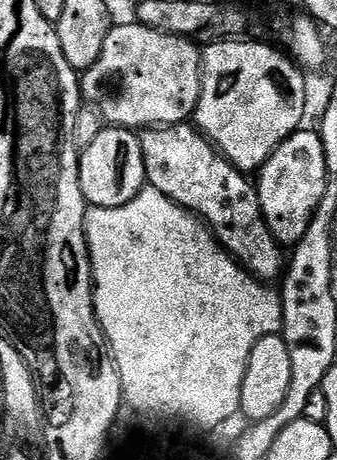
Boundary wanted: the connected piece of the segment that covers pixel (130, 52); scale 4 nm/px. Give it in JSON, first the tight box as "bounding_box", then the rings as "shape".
{"bounding_box":[80,22,202,130],"shape":[[[136,22],[118,23],[110,28],[99,62],[80,77],[81,98],[101,116],[106,125],[130,130],[164,128],[167,124],[184,124],[196,113],[201,93],[202,49],[191,40],[151,30]]]}

